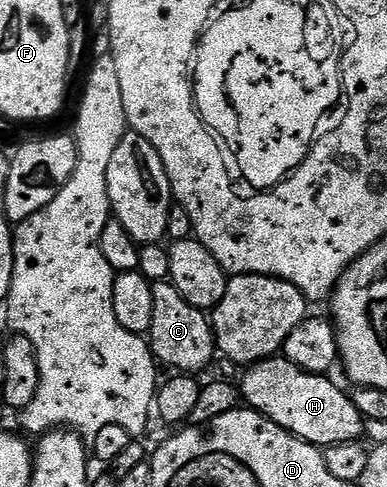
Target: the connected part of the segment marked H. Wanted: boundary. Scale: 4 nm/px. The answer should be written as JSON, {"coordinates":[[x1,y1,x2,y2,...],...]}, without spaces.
{"coordinates":[[284,355,259,361,244,373,245,378,239,381,244,404,288,433,318,447,362,440,361,432,367,428,365,418,355,407,352,396,328,381,328,376,303,371]]}

